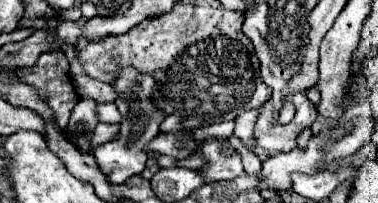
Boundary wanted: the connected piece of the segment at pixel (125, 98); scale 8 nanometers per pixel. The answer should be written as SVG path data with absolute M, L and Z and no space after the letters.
M120 68L118 70L114 90L118 92L116 106L118 106L120 114L124 116L124 120L120 124L120 134L112 142L106 142L92 152L96 162L98 162L98 168L106 174L110 184L122 184L130 176L140 174L146 166L148 156L142 148L160 132L160 122L166 118L166 114L160 112L150 100L152 88L154 88L154 78L152 76L144 76L142 72L138 72L134 68Z

